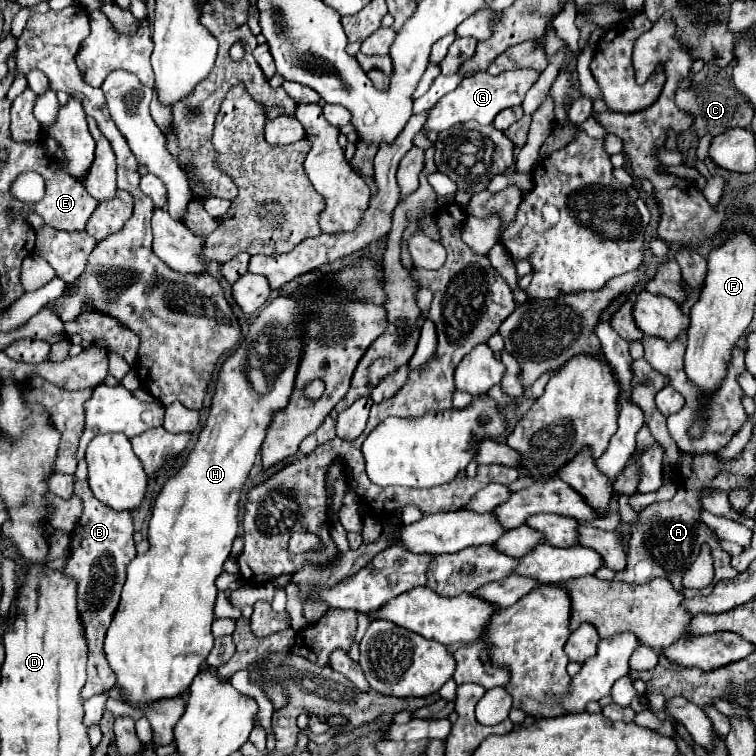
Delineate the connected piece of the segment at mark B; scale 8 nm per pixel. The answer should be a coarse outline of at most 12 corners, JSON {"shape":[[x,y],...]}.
{"shape":[[75,481],[71,535],[89,645],[83,699],[115,685],[103,639],[135,559],[131,513]]}

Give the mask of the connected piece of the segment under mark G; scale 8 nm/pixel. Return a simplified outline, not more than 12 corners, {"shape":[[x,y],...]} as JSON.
{"shape":[[487,71],[463,79],[429,111],[439,133],[471,119],[491,125],[523,103],[539,71]]}

